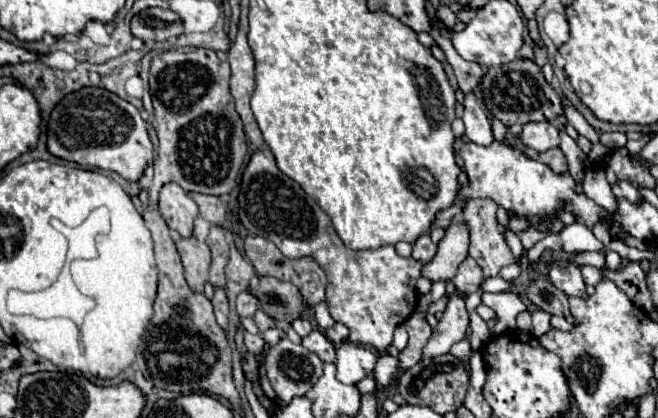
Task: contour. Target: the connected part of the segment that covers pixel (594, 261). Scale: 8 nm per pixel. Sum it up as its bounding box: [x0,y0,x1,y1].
[575,252,605,268]

